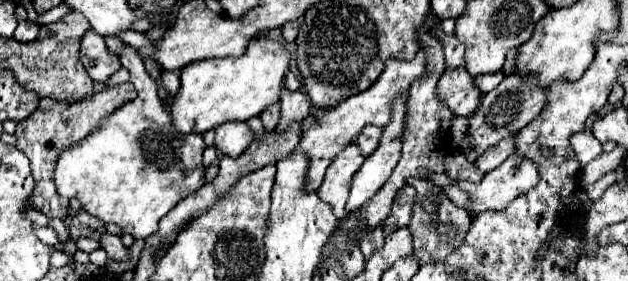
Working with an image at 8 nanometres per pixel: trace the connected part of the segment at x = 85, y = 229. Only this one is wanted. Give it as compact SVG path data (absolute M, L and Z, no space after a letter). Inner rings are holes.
M131 82L121 84L121 86L109 86L103 88L101 92L87 96L79 102L57 102L53 98L41 98L37 110L27 116L25 120L17 122L17 150L25 152L25 156L31 162L31 174L35 178L35 188L33 188L33 196L29 198L29 206L43 212L47 218L61 218L61 220L71 220L69 226L69 238L77 240L81 236L85 238L93 238L99 240L107 230L105 224L93 216L89 216L87 212L77 212L75 216L69 216L69 200L59 196L57 188L55 188L55 180L53 180L53 172L57 166L57 158L61 152L69 150L73 144L79 144L81 140L85 140L93 130L97 130L101 126L101 120L105 120L105 116L109 116L109 112L117 110L121 104L129 102L135 98L135 88Z

